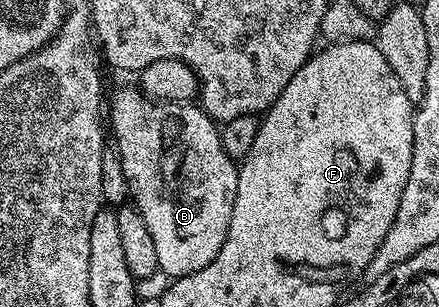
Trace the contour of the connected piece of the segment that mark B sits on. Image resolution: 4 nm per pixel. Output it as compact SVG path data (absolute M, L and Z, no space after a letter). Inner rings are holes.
M137 87L131 89L119 89L115 94L110 94L109 97L109 125L115 128L115 141L113 141L114 148L119 150L119 162L125 171L125 179L131 188L130 200L133 202L135 208L141 211L141 215L145 219L145 227L149 227L149 235L153 235L153 244L157 247L157 259L159 260L160 270L165 274L168 273L168 278L174 279L177 277L184 277L185 275L193 275L197 271L201 271L201 267L209 267L209 263L213 263L213 259L217 259L217 251L221 251L221 243L225 243L225 235L229 231L229 219L233 215L233 199L237 191L237 179L239 178L239 165L223 150L223 144L219 138L220 126L212 121L211 116L207 114L202 107L195 103L188 103L185 101L152 101L149 97L144 97L143 93Z

